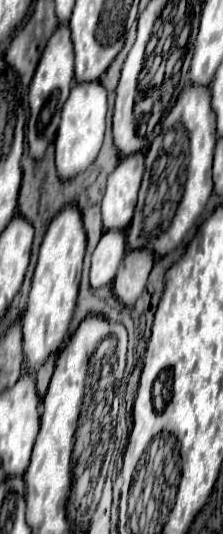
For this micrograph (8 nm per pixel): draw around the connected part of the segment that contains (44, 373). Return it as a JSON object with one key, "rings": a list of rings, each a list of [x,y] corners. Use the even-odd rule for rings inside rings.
{"rings":[[[51,355],[51,359],[47,359],[47,363],[43,363],[43,367],[39,367],[35,379],[37,379],[37,391],[43,397],[47,387],[49,387],[49,379],[53,375],[53,367],[55,367],[55,355]]]}

